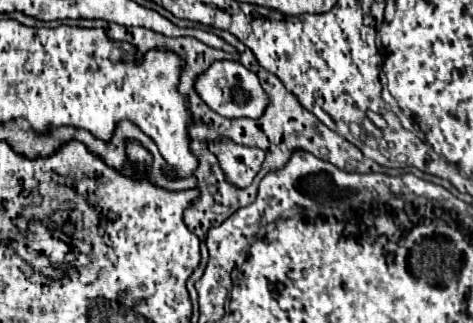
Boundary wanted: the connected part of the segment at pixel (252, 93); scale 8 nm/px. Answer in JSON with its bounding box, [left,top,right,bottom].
[194,60,268,118]

